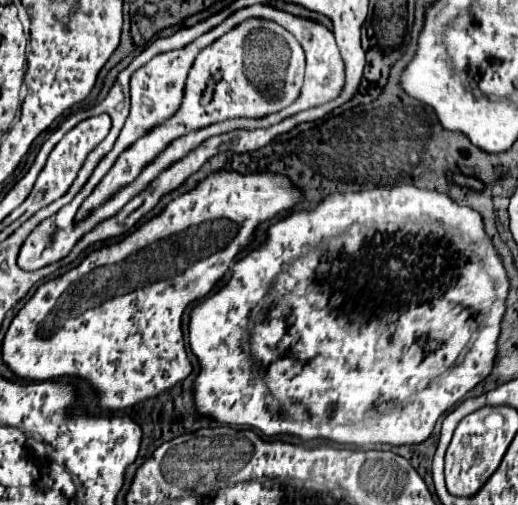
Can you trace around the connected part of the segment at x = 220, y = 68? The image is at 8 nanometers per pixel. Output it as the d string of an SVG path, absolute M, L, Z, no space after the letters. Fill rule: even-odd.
M251 19L241 23L227 35L223 35L211 47L203 49L201 55L197 57L189 73L189 89L183 99L181 111L171 121L157 127L143 139L139 139L117 159L113 169L103 177L103 181L79 207L77 223L87 219L97 207L107 203L119 189L133 183L145 169L145 165L149 165L159 153L163 153L175 139L225 119L235 119L235 117L257 119L289 107L301 91L303 69L305 69L305 55L297 39L287 29L279 27L273 21Z

